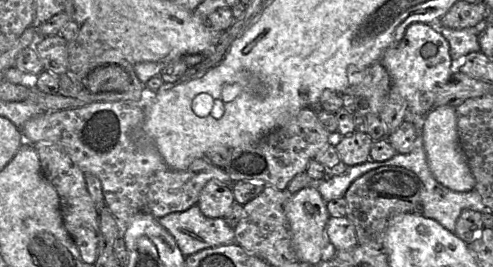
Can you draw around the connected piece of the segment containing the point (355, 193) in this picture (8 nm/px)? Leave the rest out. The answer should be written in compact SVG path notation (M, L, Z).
M384 166L358 177L347 189L346 217L354 225L357 245L383 251L383 241L390 221L401 214L422 214L421 196L423 183L411 170L403 167Z

